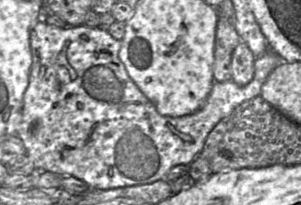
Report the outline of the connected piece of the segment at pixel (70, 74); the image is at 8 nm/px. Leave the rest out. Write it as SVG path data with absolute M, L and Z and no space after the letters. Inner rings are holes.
M42 18L37 21L30 32L30 47L32 52L32 65L29 84L24 93L22 118L18 125L16 136L20 137L29 156L35 165L36 171L49 171L60 176L72 176L84 181L91 189L114 189L136 185L151 184L158 180L164 180L168 171L177 165L190 165L201 153L206 138L211 130L225 117L243 102L254 97L261 96L261 88L271 71L281 63L282 58L271 49L255 59L255 71L252 80L245 86L238 86L232 79L225 82L213 83L212 89L201 109L193 114L181 117L167 117L160 115L155 106L144 96L136 84L129 77L122 61L119 58L121 41L113 38L108 31L90 28L85 25L68 26L58 28L47 24Z

